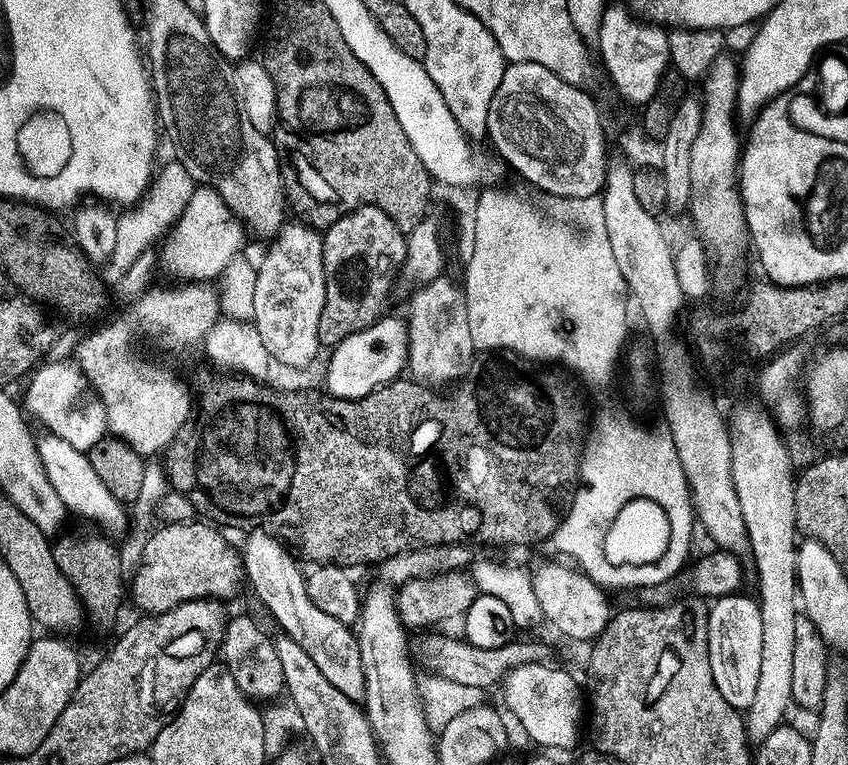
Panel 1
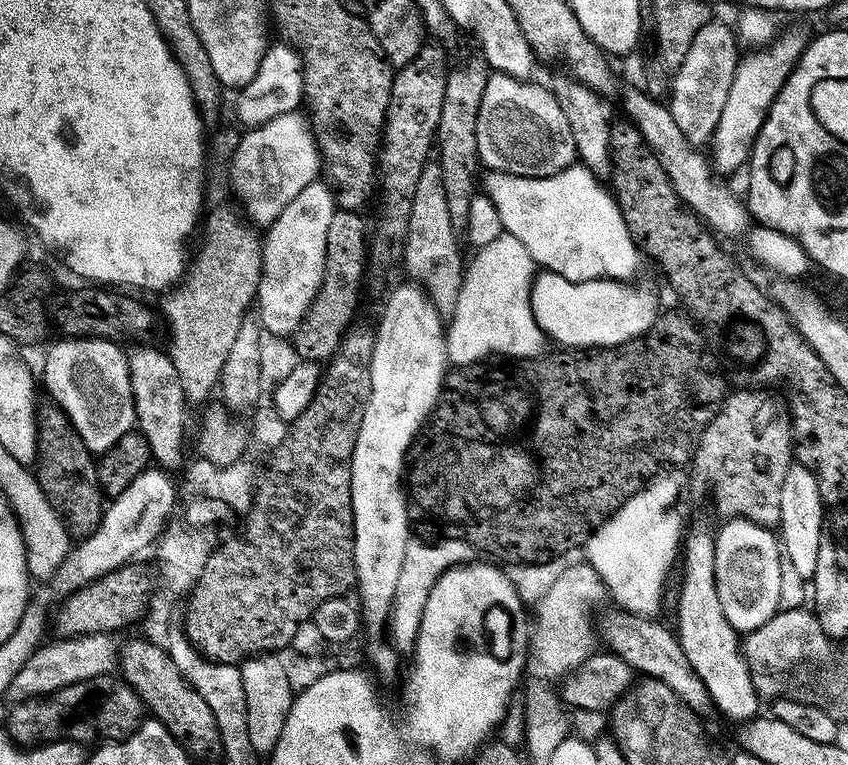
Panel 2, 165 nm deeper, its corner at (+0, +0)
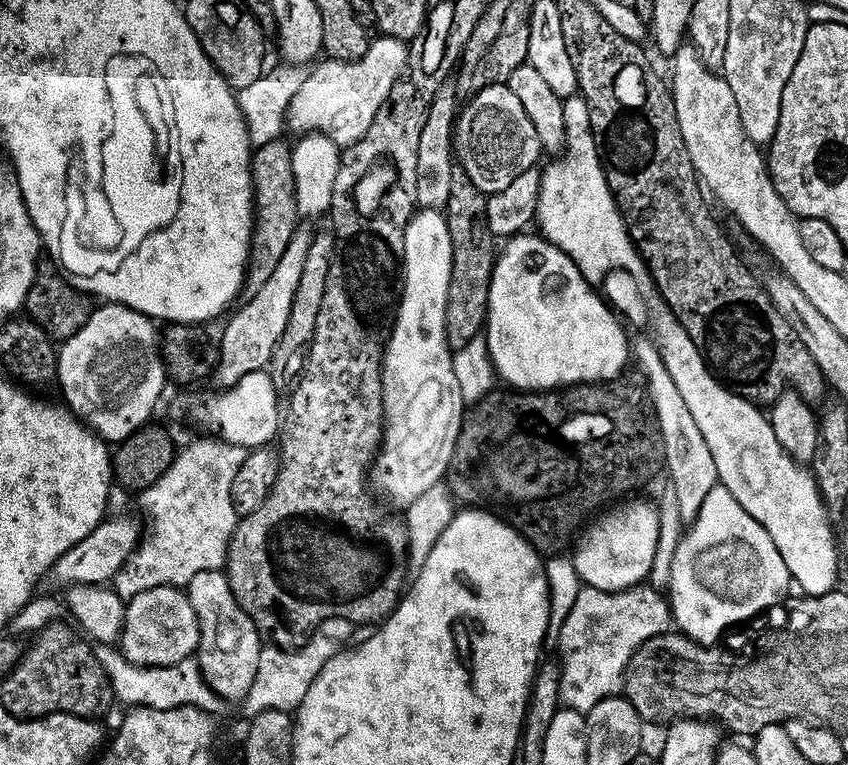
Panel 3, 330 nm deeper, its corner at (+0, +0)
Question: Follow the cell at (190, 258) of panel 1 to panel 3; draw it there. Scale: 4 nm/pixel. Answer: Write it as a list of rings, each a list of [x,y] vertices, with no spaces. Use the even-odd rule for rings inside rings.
[[[383,34],[377,37],[369,43],[368,52],[362,58],[324,58],[315,65],[317,68],[313,72],[305,75],[288,107],[286,128],[289,133],[328,136],[337,146],[347,146],[358,142],[362,134],[370,130],[370,122],[374,122],[374,114],[388,101],[394,82],[405,75],[410,55],[405,41]]]

